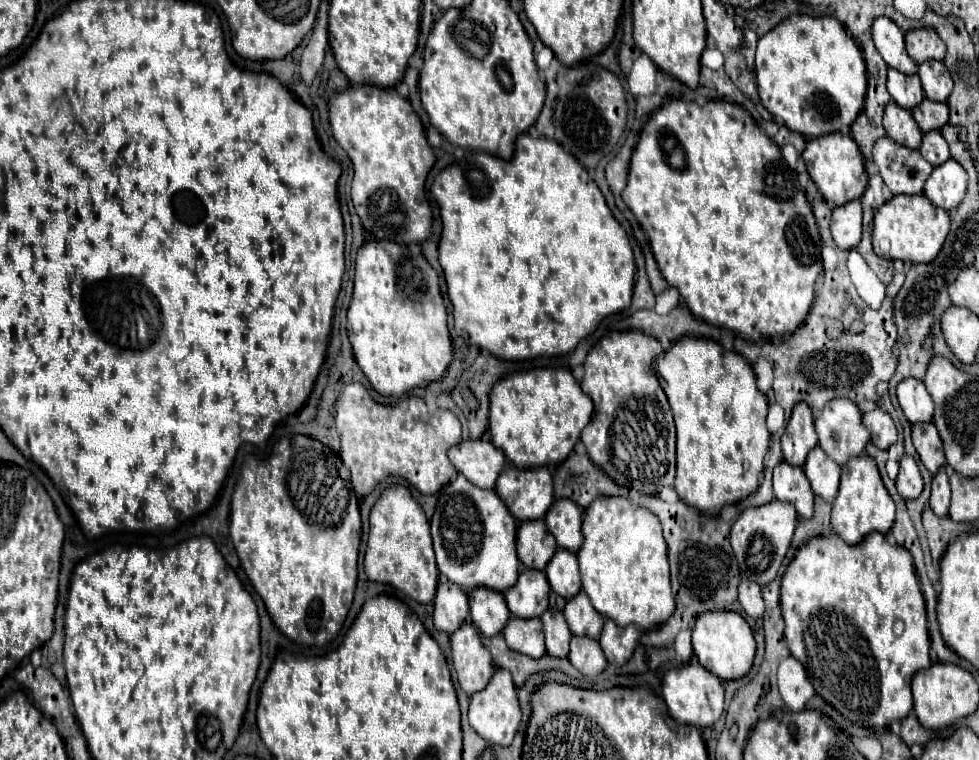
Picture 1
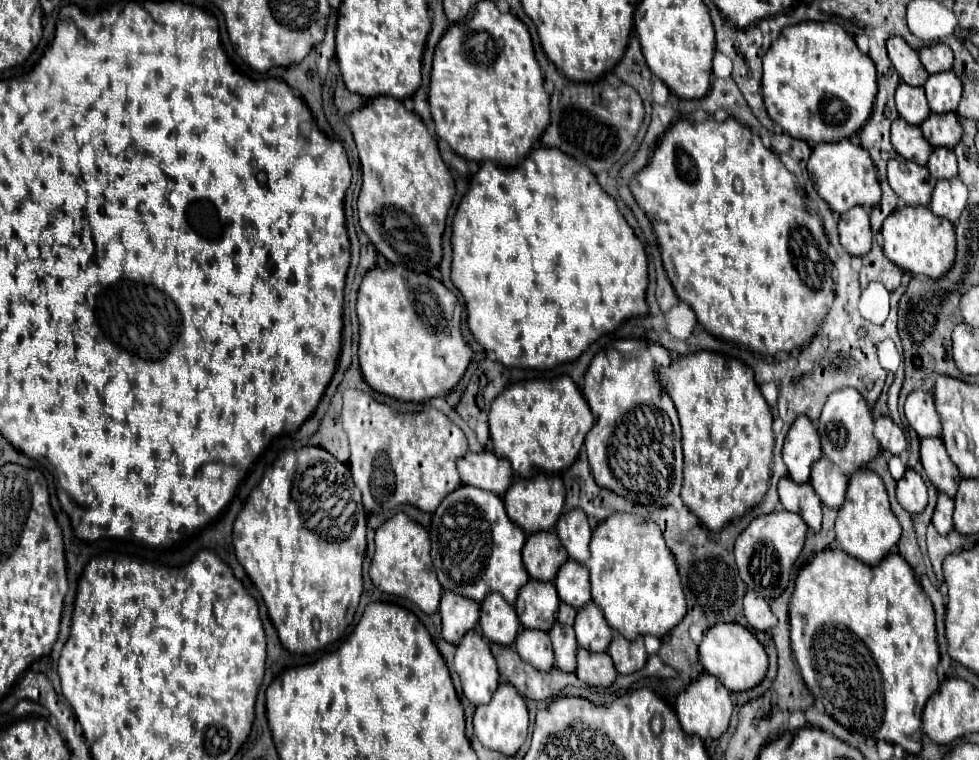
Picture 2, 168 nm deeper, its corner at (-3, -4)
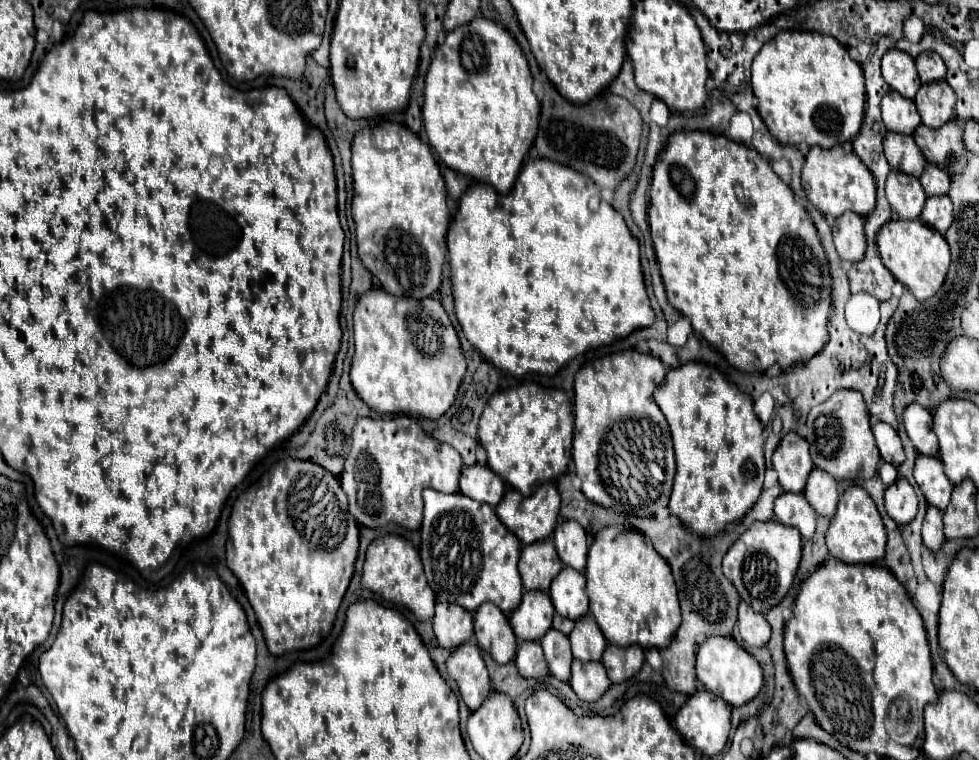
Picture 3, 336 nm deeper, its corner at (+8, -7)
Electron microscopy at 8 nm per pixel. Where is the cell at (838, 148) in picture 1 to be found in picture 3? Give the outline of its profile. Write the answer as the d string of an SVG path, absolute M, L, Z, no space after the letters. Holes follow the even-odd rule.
M841 145L831 149L811 147L805 157L801 181L813 207L827 217L839 217L845 211L865 217L875 207L875 179L871 171L865 167L865 163L861 163L861 159L857 159L853 151L845 151Z

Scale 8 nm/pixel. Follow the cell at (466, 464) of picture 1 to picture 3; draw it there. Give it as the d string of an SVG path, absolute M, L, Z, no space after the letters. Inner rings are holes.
M485 465L463 467L459 475L459 491L475 501L497 505L505 493L503 479Z

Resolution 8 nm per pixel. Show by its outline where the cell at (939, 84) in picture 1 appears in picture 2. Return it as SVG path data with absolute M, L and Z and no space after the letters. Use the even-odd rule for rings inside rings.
M954 72L932 74L924 86L930 110L934 114L956 112L962 98L962 82Z

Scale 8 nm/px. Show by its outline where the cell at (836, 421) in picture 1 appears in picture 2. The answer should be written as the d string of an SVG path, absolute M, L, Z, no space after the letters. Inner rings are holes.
M842 388L828 396L818 420L818 434L822 440L822 454L832 460L846 476L864 468L880 452L880 444L874 438L872 412L856 388Z

